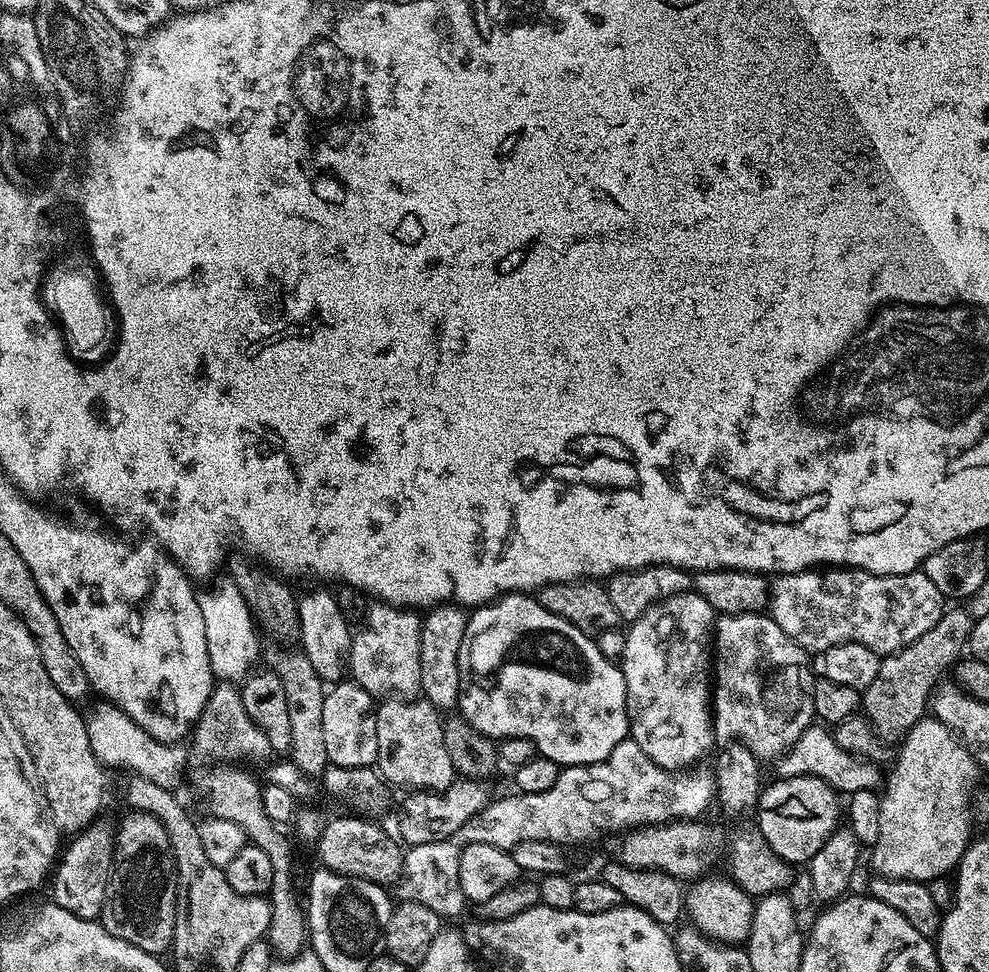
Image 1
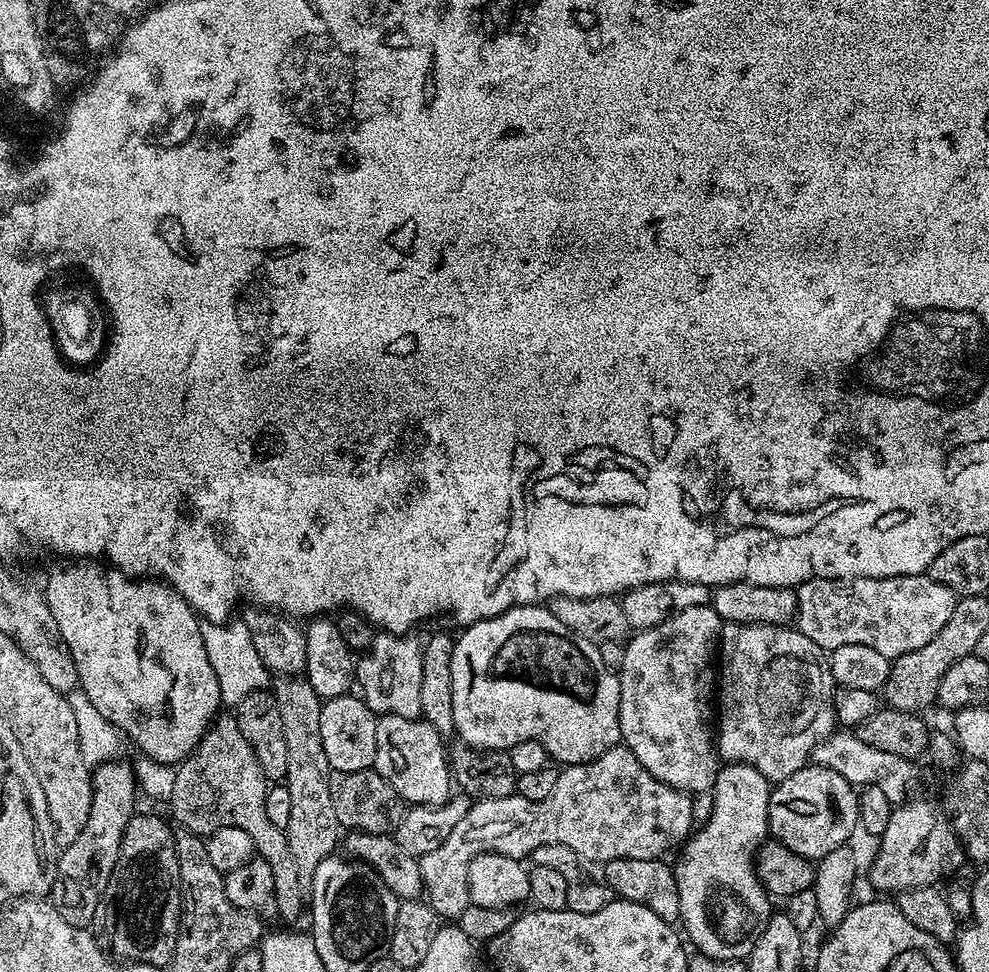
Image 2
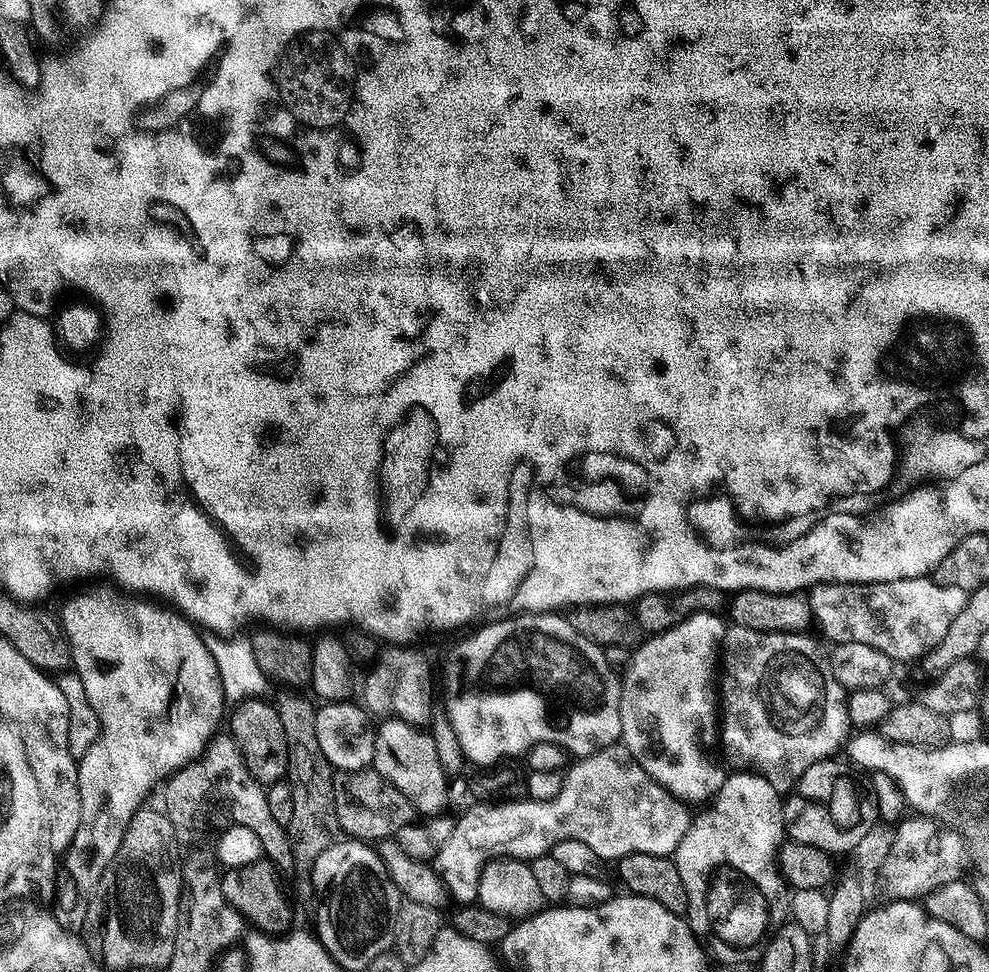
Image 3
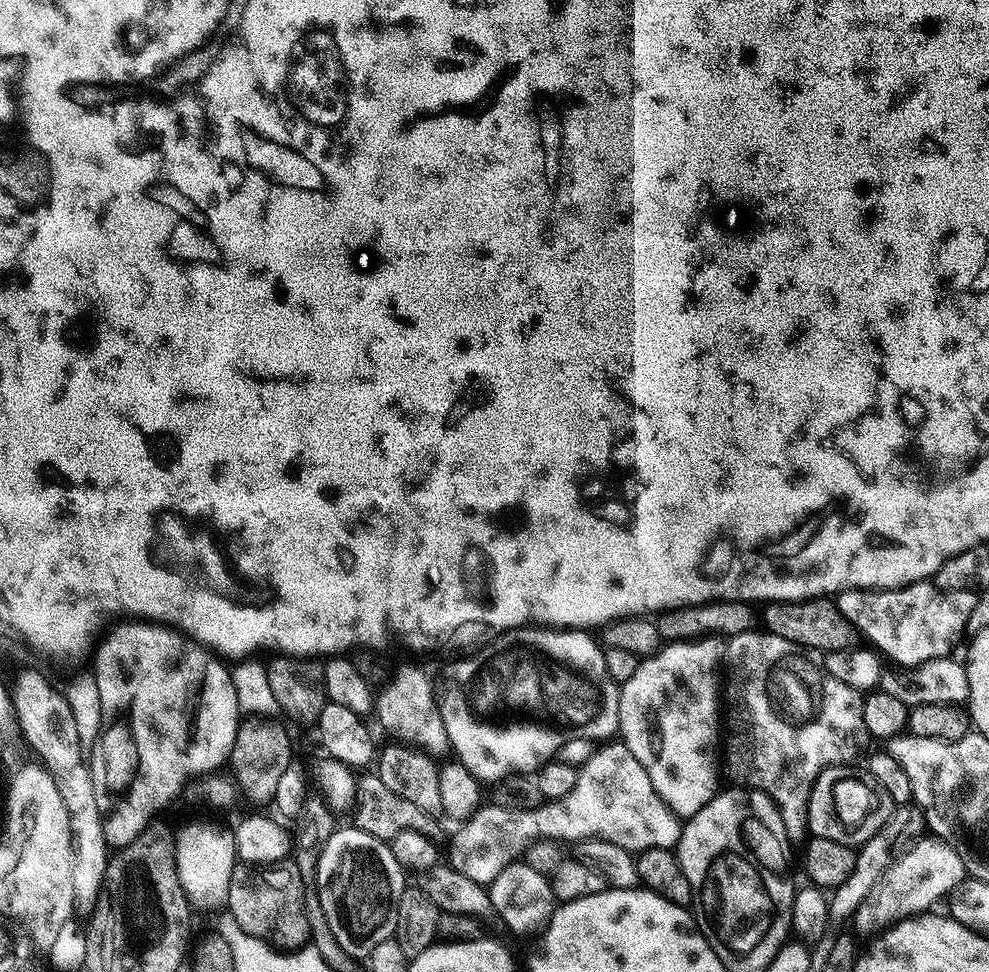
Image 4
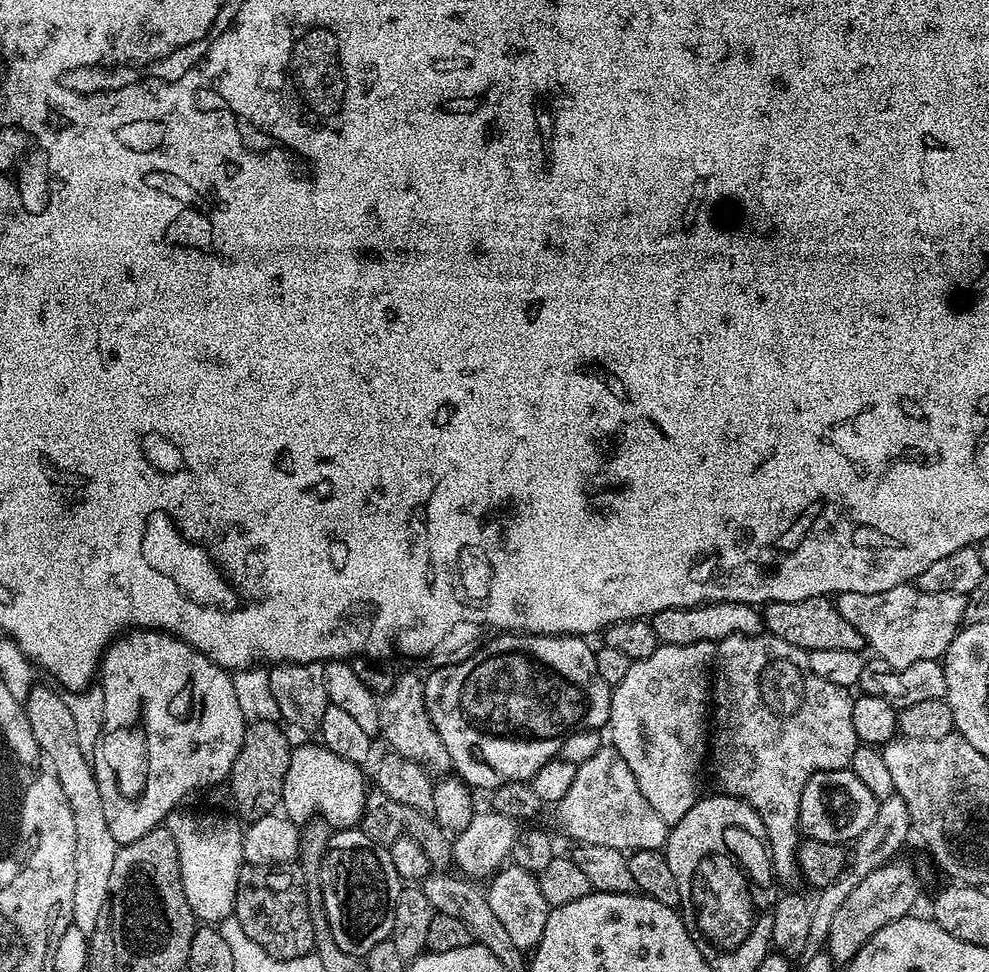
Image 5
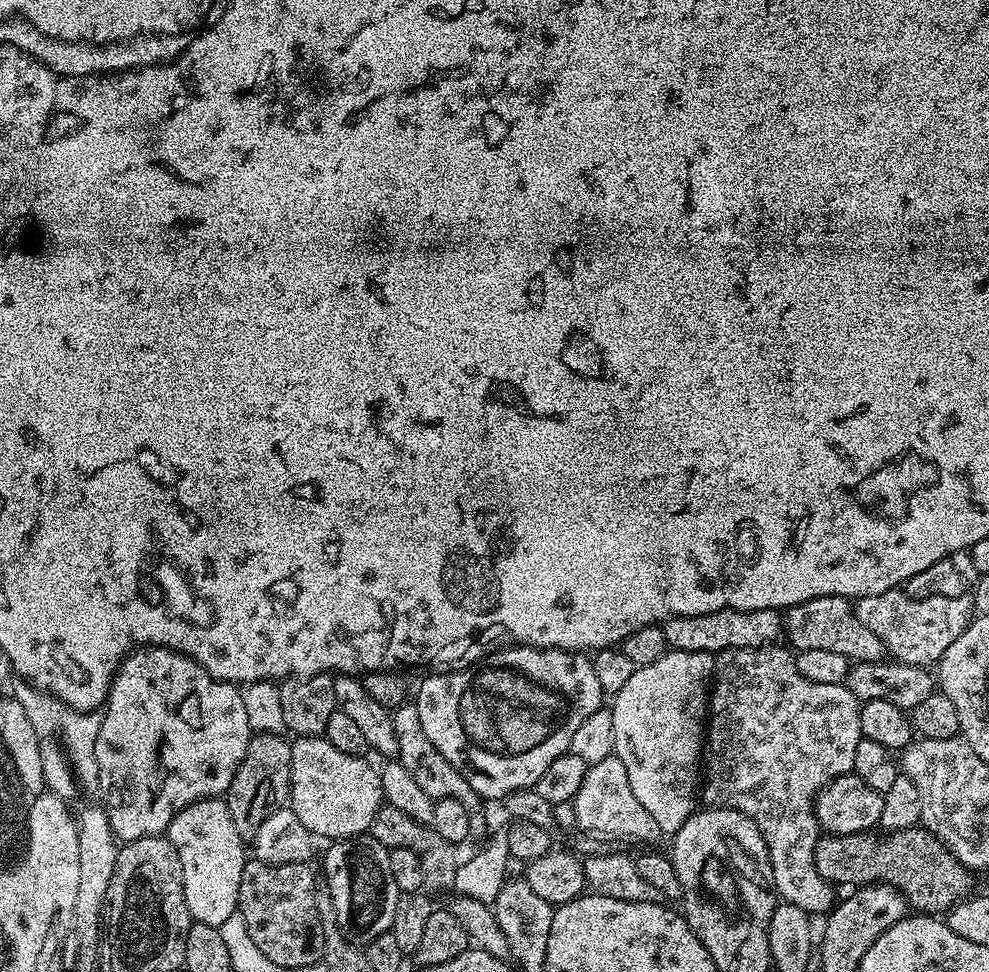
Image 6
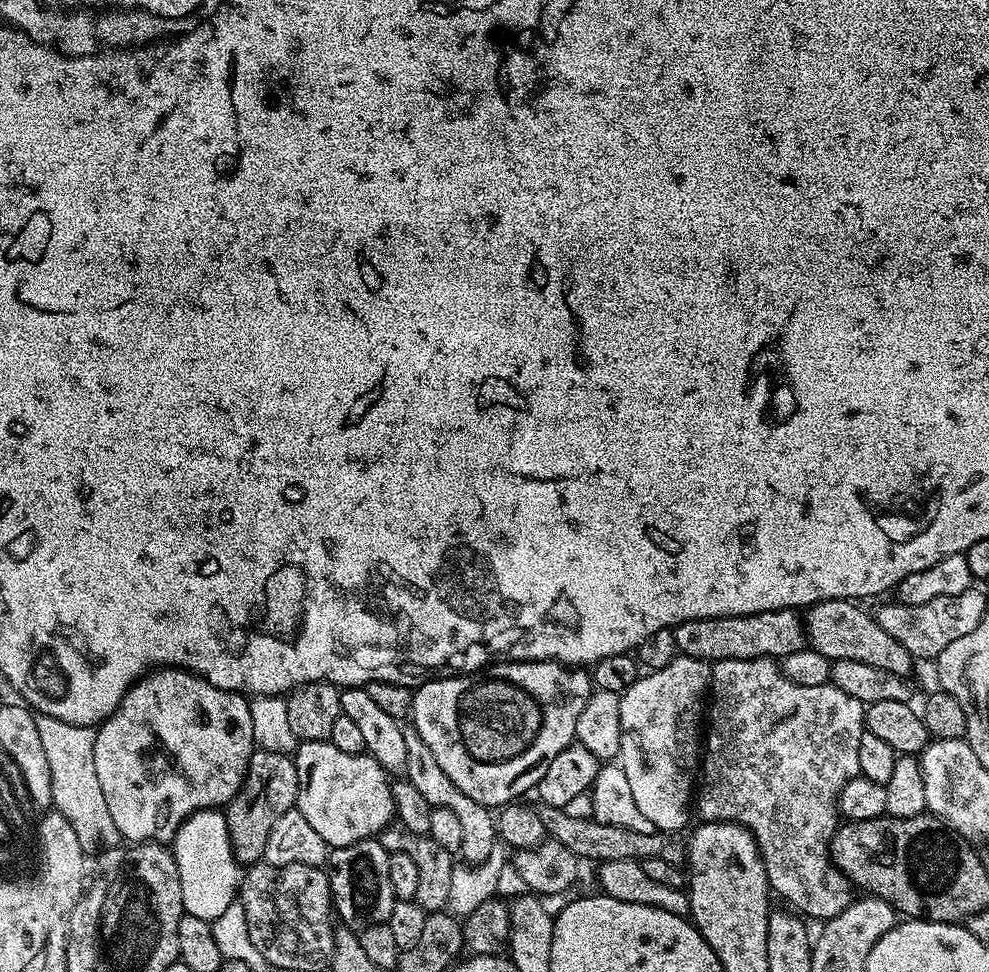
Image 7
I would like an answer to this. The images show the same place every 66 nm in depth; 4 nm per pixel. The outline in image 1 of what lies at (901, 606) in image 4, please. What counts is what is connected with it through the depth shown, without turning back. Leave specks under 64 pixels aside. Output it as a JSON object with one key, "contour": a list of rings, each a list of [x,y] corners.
{"contour":[[[832,566],[827,570],[786,572],[771,581],[770,594],[772,620],[778,622],[778,626],[782,626],[788,636],[795,638],[808,650],[823,650],[834,644],[854,642],[881,654],[891,654],[910,646],[915,640],[923,640],[926,633],[946,614],[945,593],[940,592],[934,582],[930,582],[923,570],[889,576],[843,566]]]}

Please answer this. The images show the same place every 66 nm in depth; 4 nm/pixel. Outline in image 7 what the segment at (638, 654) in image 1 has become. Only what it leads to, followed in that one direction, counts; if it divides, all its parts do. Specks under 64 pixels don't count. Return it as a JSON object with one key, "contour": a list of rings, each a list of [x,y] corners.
{"contour":[[[677,655],[670,666],[662,666],[641,675],[634,686],[630,686],[620,697],[621,746],[618,763],[630,782],[634,803],[642,809],[642,815],[649,822],[654,822],[657,832],[680,834],[684,827],[689,827],[688,808],[690,812],[694,785],[698,780],[698,761],[702,756],[702,721],[706,716],[706,697],[711,682],[709,661]]]}

